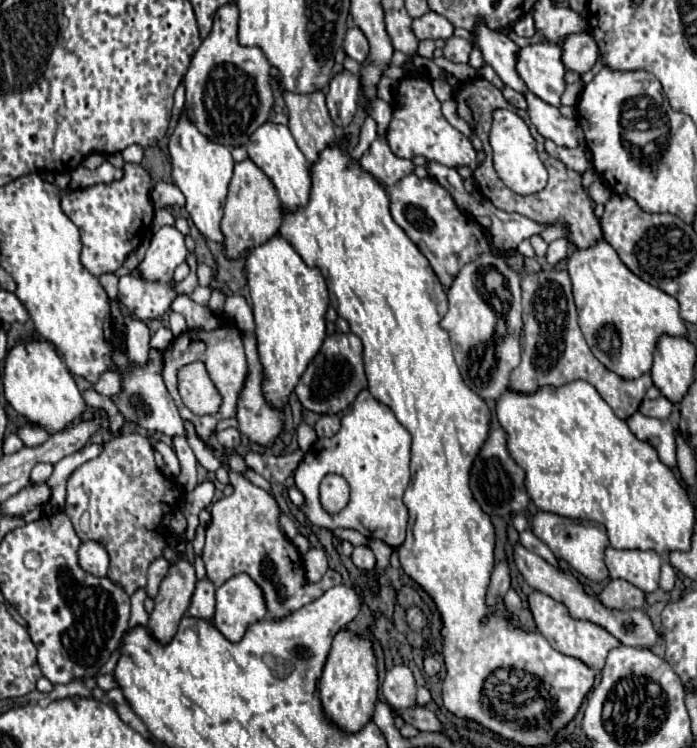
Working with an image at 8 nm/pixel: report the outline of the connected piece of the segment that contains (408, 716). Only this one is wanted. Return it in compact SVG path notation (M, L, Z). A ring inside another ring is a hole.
M414 706L414 708L408 708L408 710L402 710L398 712L408 724L412 724L414 728L418 730L424 730L424 732L442 732L444 730L444 724L436 718L436 714L428 708L422 708L422 706Z

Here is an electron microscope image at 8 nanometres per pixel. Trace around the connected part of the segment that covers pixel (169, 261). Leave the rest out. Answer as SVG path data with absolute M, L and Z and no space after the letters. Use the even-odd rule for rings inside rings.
M162 226L150 240L144 262L140 264L142 276L148 282L170 282L176 266L186 262L184 236L174 226Z

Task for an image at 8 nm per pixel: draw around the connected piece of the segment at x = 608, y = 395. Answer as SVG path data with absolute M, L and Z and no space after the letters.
M564 268L540 270L522 278L522 320L522 362L510 374L510 388L518 392L534 392L548 384L562 386L572 380L586 380L598 390L618 418L626 420L640 408L646 390L652 386L650 374L642 374L642 378L636 380L624 380L598 362L578 328L572 284Z

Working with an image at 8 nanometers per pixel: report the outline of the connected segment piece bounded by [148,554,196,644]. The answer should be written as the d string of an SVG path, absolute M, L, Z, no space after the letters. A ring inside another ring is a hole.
M178 554L178 560L170 564L166 578L160 584L158 596L154 598L156 606L148 620L148 630L160 642L170 642L178 630L180 618L190 606L190 598L196 586L194 566L184 554Z

